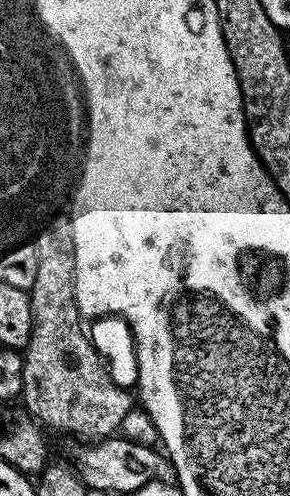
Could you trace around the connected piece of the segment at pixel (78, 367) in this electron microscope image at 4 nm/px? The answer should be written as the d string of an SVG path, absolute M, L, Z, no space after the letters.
M60 215L48 222L34 238L38 251L38 275L34 278L34 287L30 290L32 298L32 337L28 340L27 349L23 350L24 391L23 408L33 421L45 430L53 429L56 433L69 433L72 437L81 437L84 443L95 443L103 438L111 437L116 429L128 417L134 405L134 397L127 389L114 383L108 374L108 366L103 357L92 345L89 330L82 320L76 302L76 268L74 267L74 235L72 223L67 216Z

